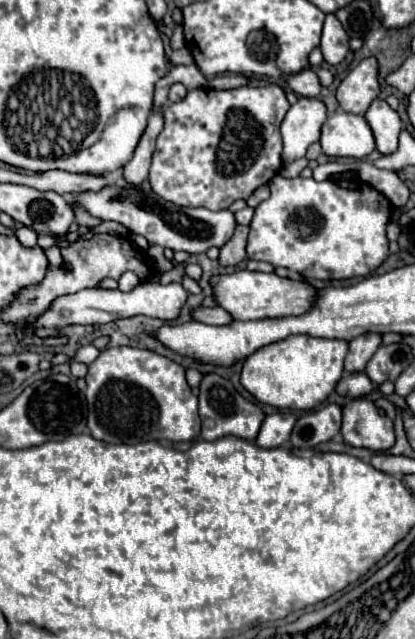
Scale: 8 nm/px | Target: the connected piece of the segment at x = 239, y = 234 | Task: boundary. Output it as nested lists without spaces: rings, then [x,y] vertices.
[[[238,225],[232,239],[220,247],[220,265],[238,265],[242,259],[246,259],[246,237],[248,237],[248,227],[244,225]]]

